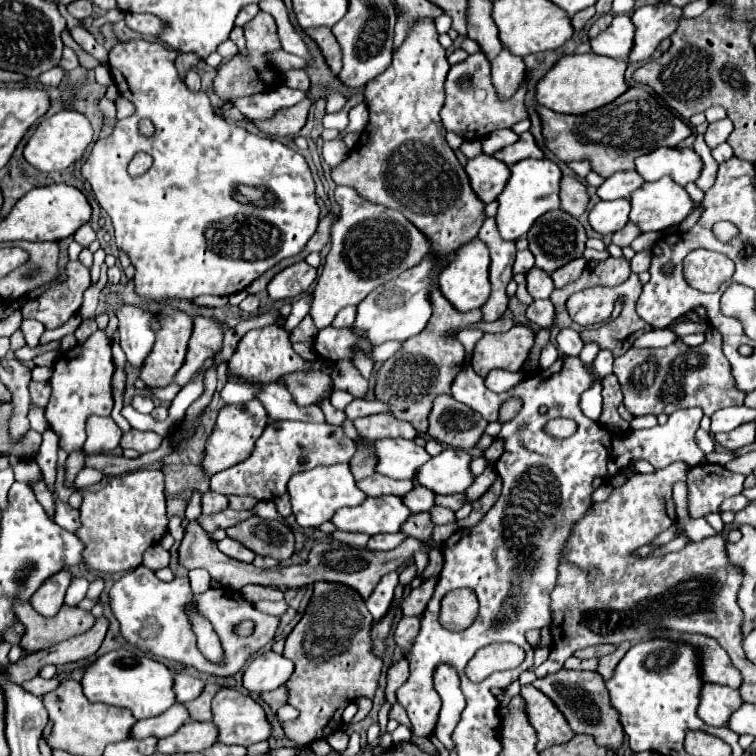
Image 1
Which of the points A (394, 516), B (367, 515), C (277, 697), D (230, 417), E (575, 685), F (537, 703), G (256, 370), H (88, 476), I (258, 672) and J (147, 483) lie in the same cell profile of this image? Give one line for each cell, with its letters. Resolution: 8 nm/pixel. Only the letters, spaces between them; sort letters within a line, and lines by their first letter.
A B
C
D
E
F
G
H
I
J

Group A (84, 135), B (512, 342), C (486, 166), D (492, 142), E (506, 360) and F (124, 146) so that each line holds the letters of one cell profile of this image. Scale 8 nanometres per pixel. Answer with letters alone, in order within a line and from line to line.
A
B E
C
D
F

